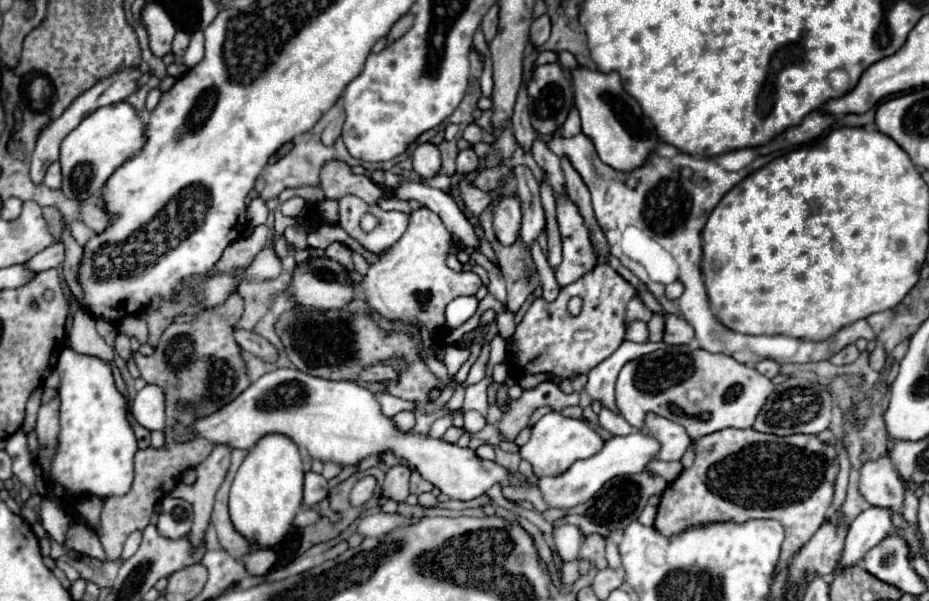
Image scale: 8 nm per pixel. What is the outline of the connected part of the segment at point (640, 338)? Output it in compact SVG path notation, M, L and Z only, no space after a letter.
M633 320L627 324L627 330L625 330L625 338L631 340L631 342L647 342L649 338L649 332L647 332L647 324L641 322L641 320Z

